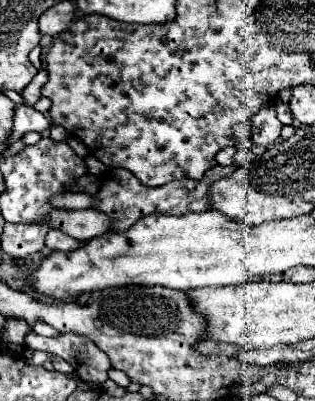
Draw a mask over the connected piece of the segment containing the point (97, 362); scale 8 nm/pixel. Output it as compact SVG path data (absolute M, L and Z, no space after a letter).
M29 332L25 338L25 346L31 350L41 350L61 356L75 368L75 372L81 376L83 382L103 384L107 380L107 370L111 368L109 358L89 338L71 332L61 334L59 338L45 338L35 332Z

